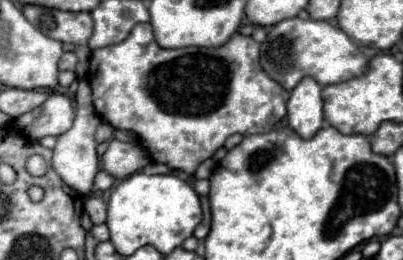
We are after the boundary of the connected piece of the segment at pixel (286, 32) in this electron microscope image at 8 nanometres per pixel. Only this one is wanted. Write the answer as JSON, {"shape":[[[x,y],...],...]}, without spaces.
{"shape":[[[286,18],[268,28],[268,38],[260,50],[260,62],[266,74],[270,74],[282,86],[286,78],[286,88],[292,90],[304,76],[312,76],[322,86],[360,76],[366,72],[368,58],[338,26],[332,26],[330,22]]]}

